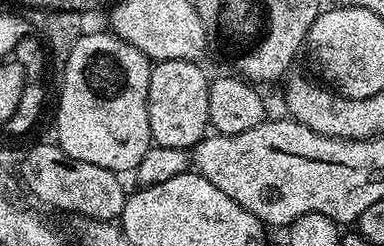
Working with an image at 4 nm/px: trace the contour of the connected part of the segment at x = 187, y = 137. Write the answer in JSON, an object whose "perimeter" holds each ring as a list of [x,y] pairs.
{"perimeter":[[[165,60],[152,65],[147,107],[149,108],[151,141],[154,145],[190,151],[202,138],[208,137],[209,74],[206,74],[201,67],[199,62],[186,62],[185,60]]]}

